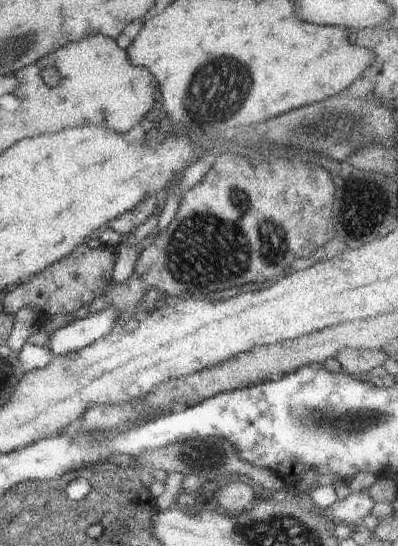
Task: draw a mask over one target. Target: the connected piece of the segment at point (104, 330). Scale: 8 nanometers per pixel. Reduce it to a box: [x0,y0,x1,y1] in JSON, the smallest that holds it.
[47,309,115,356]

